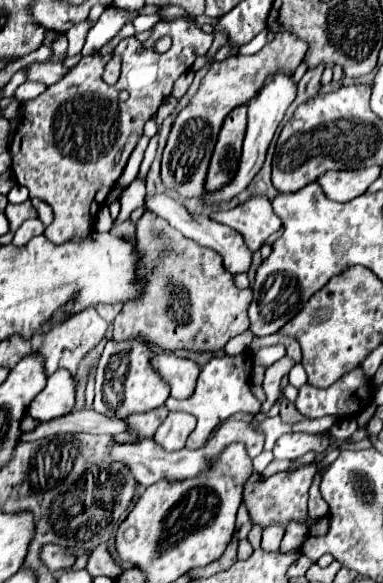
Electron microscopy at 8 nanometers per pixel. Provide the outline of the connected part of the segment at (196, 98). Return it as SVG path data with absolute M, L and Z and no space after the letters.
M278 32L272 42L268 42L260 52L252 56L230 56L224 62L214 62L204 76L198 92L190 98L188 106L178 112L172 122L166 148L162 154L162 180L168 188L174 188L182 196L200 196L204 192L204 178L210 164L210 156L226 114L256 96L268 74L278 70L294 72L304 60L308 44L296 34Z

